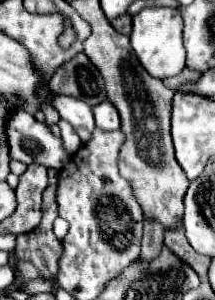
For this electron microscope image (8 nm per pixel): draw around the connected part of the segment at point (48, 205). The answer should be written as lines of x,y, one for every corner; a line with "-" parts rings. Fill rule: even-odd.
50,168
48,170
48,186
42,194
42,222
36,230
32,230
28,234
20,234
16,240
16,252
18,252
18,280
16,280
16,284
30,280
30,278
56,278
58,256
62,252
62,244
52,232
52,222
58,216
56,190
58,190
58,170

